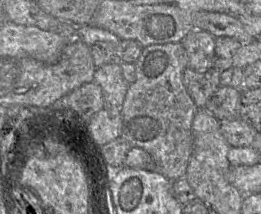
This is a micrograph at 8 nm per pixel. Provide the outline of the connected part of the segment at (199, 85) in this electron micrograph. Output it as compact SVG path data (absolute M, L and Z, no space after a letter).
M190 67L185 69L184 85L198 108L205 108L209 99L221 86L220 72L214 68L206 72L197 72Z

